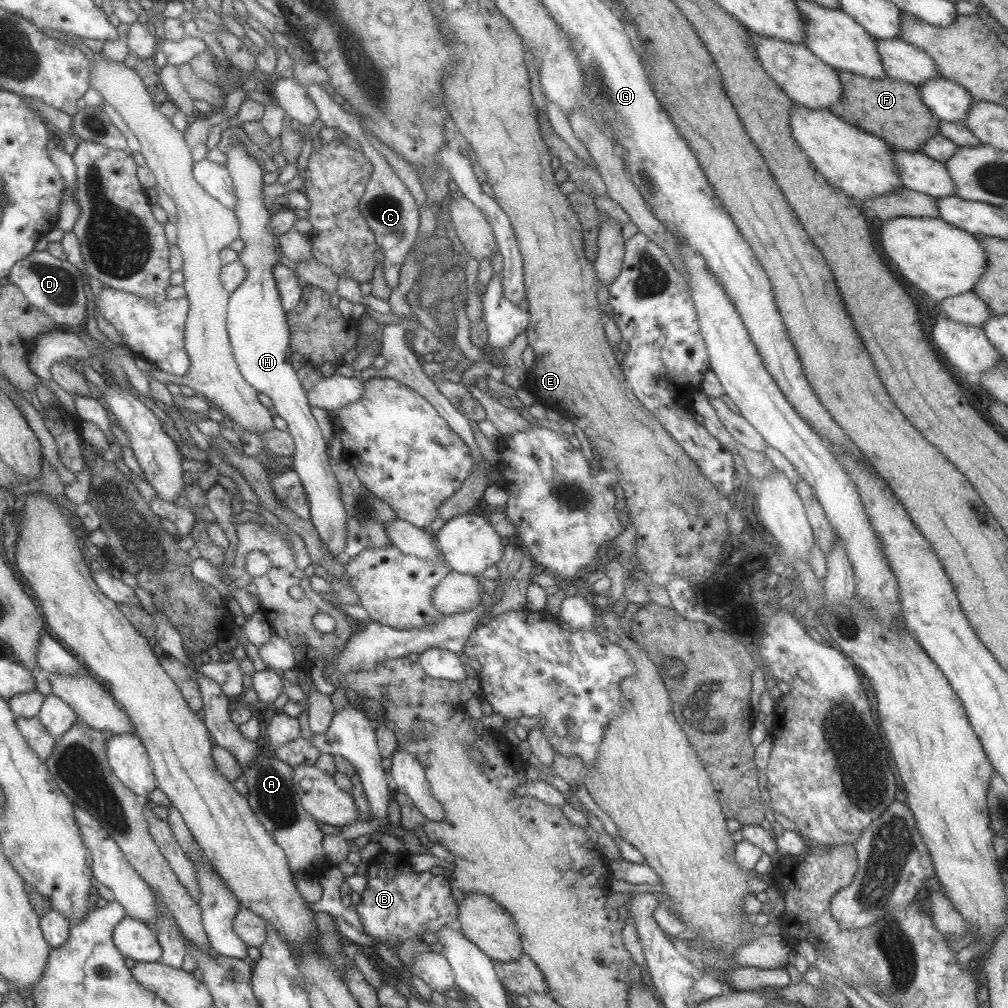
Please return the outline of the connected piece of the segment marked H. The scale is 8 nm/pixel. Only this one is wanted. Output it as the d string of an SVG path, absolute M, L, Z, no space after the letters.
M234 139L225 152L226 169L233 184L233 196L236 200L233 212L239 221L239 239L244 242L238 259L246 270L243 282L230 293L226 310L226 332L233 358L242 377L258 393L265 394L272 400L273 414L280 416L287 423L286 431L294 442L294 451L287 463L297 473L304 488L311 525L315 528L323 547L332 556L341 558L345 544L344 506L340 499L336 476L332 473L328 461L329 443L320 433L307 403L306 392L303 391L302 383L291 367L289 356L292 350L286 312L280 305L279 291L271 274L271 267L277 264L282 251L277 236L273 236L268 230L270 215L262 203L264 173L245 149L239 139Z

